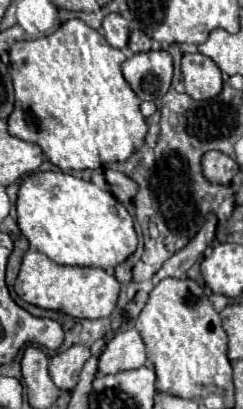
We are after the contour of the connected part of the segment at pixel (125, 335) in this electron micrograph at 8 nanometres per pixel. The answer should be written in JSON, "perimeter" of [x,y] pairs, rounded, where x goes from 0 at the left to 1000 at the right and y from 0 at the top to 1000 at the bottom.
{"perimeter":[[[519,800],[436,839],[436,853],[403,873],[403,907],[444,917],[568,902],[593,888],[601,888],[601,853],[584,824],[551,800]]]}

